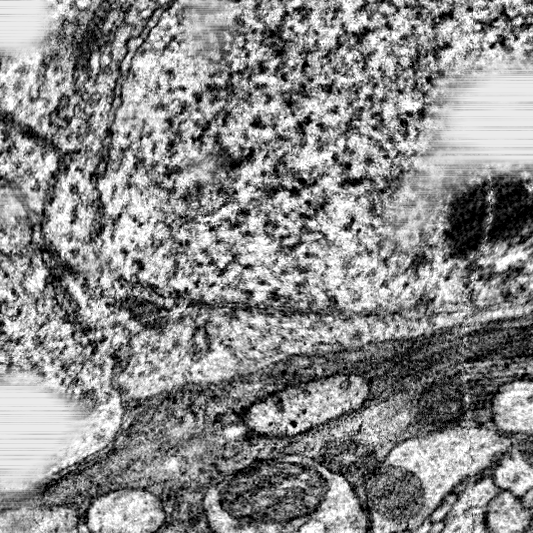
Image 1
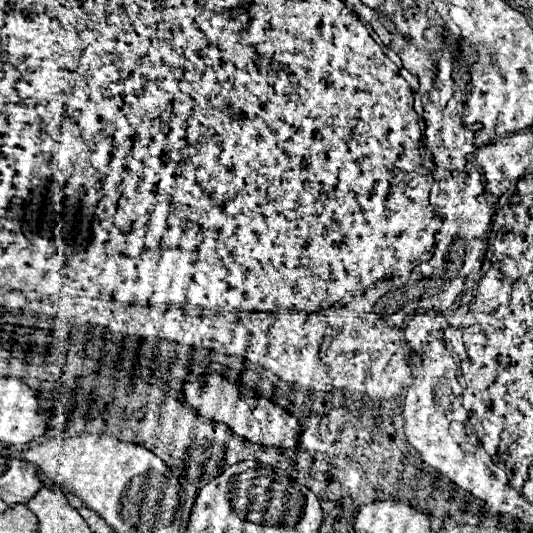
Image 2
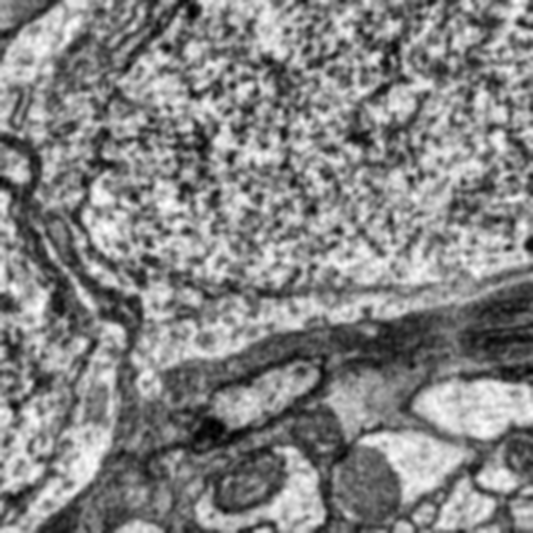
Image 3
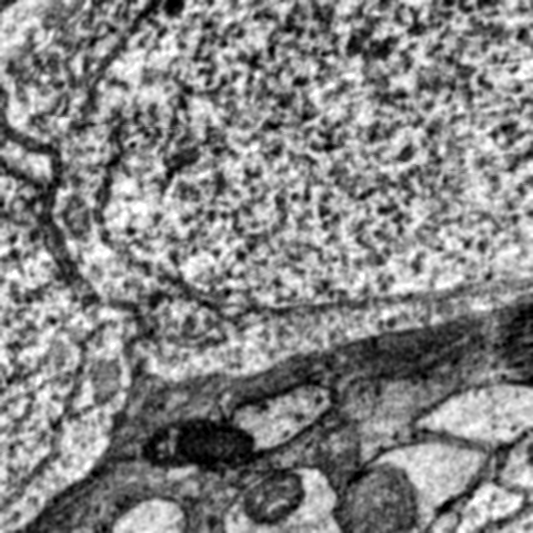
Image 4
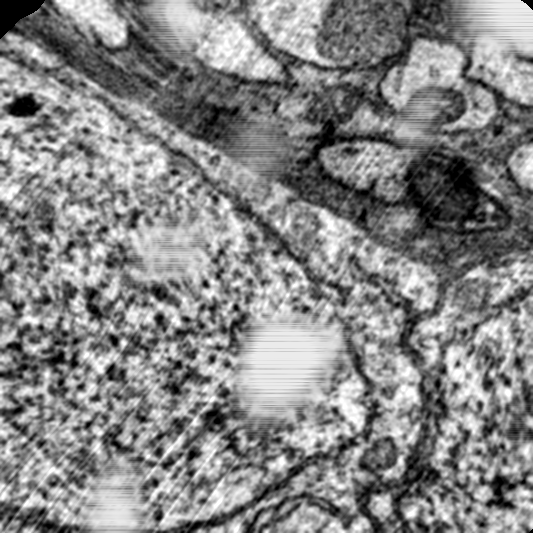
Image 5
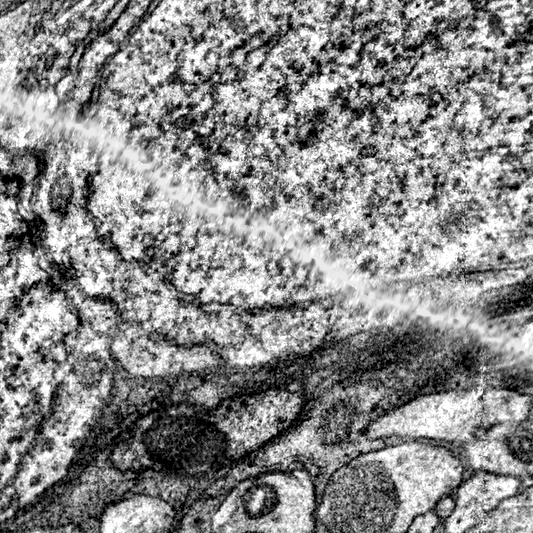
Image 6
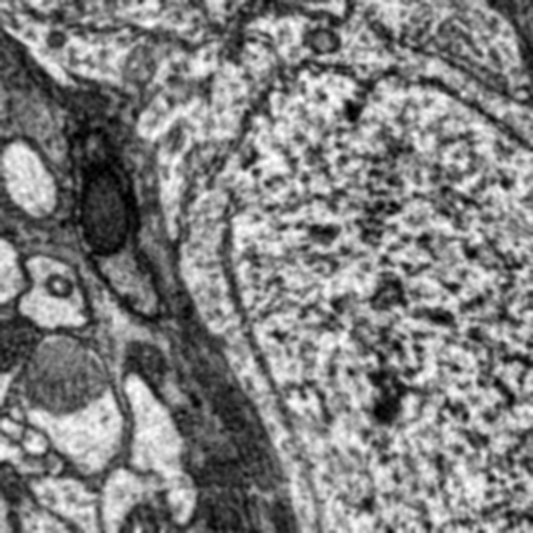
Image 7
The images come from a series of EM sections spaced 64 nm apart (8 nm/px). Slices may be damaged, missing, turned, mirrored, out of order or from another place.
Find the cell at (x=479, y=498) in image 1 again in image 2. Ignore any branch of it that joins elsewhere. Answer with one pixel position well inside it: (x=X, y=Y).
(x=58, y=522)

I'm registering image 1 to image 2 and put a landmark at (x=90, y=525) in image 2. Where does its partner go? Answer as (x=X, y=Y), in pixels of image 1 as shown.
(x=443, y=512)

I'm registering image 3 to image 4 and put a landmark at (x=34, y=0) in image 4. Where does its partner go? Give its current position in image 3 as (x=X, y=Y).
(x=61, y=14)

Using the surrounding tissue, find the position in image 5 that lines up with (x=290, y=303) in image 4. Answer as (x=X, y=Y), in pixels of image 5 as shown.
(x=278, y=247)

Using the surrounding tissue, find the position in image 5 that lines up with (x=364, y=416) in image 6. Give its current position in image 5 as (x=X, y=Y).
(x=295, y=101)

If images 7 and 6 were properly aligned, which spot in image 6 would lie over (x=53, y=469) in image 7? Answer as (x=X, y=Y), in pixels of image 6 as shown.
(x=448, y=508)

